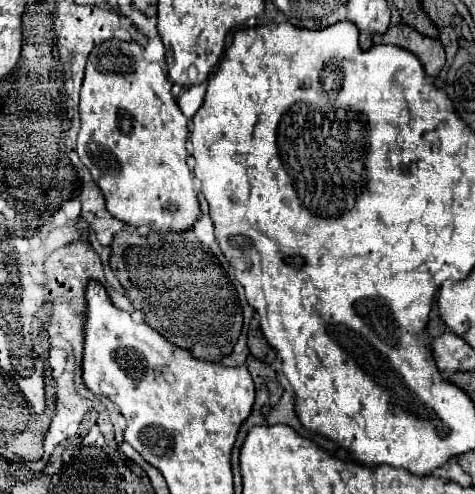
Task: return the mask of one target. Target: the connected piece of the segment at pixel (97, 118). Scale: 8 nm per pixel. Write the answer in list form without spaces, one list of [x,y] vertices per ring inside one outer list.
[[[106,41],[92,49],[86,65],[86,77],[80,89],[80,119],[78,157],[88,167],[92,181],[104,195],[106,211],[130,227],[148,227],[150,231],[184,233],[194,227],[200,215],[198,193],[194,191],[192,173],[188,167],[188,119],[182,115],[166,77],[158,63],[148,63],[142,57],[138,43]]]

